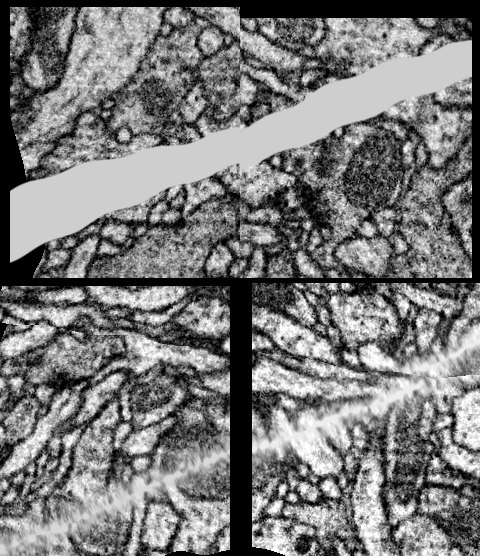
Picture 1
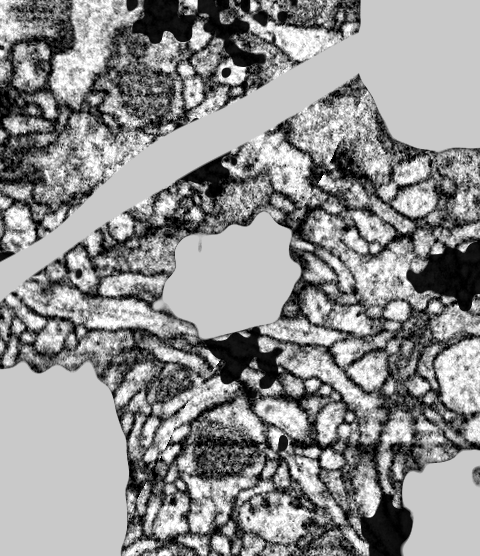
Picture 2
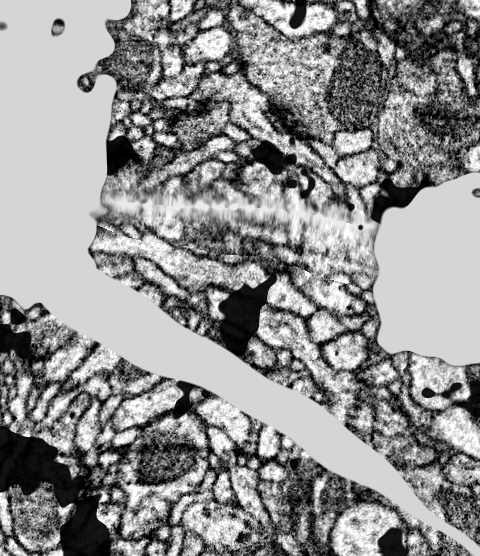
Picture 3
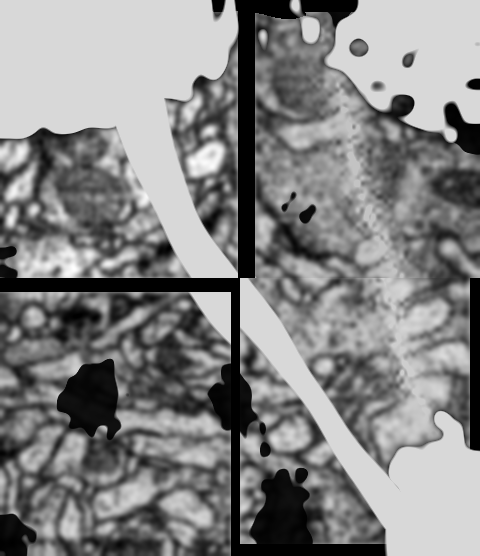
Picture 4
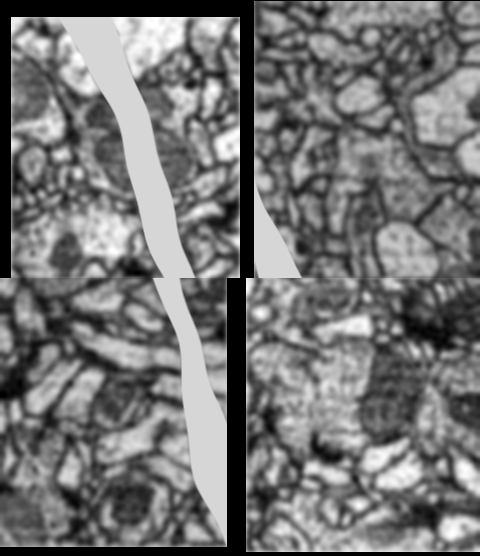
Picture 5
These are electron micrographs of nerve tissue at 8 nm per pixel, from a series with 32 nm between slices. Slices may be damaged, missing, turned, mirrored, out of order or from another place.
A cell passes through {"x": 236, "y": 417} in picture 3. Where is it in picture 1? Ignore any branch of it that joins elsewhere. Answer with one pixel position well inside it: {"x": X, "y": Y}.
{"x": 312, "y": 448}

